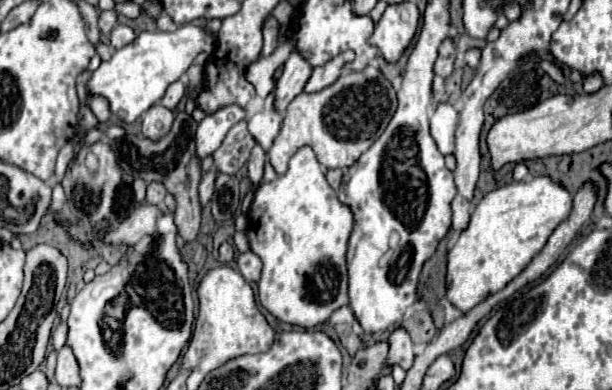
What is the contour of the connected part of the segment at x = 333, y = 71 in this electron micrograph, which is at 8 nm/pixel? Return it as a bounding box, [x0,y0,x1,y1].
[305,50,355,92]

